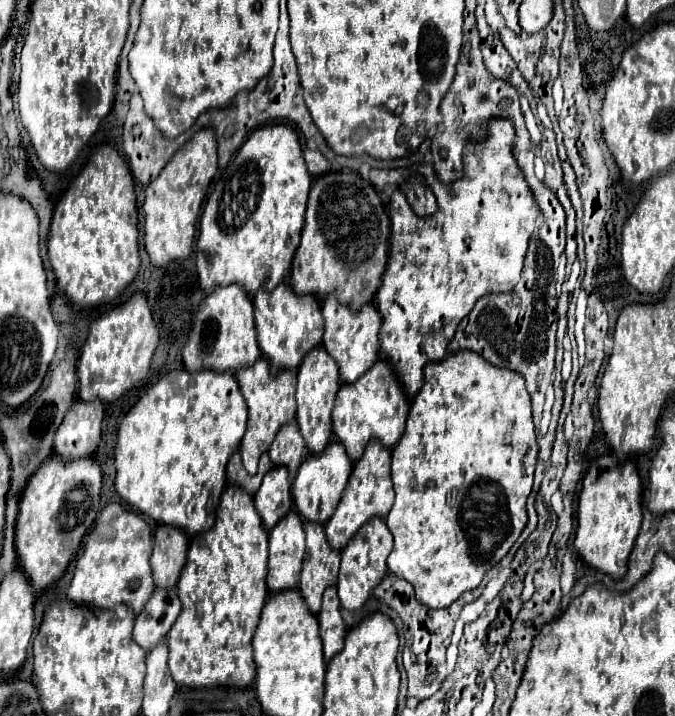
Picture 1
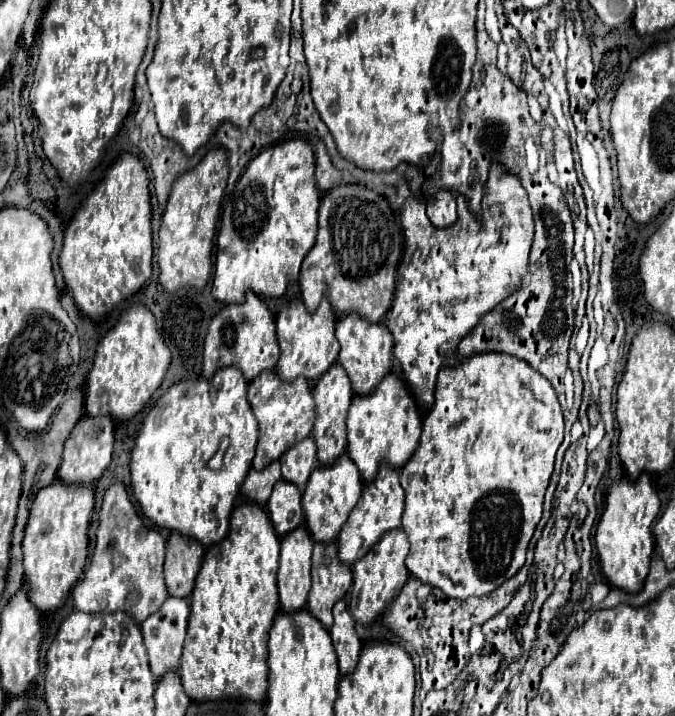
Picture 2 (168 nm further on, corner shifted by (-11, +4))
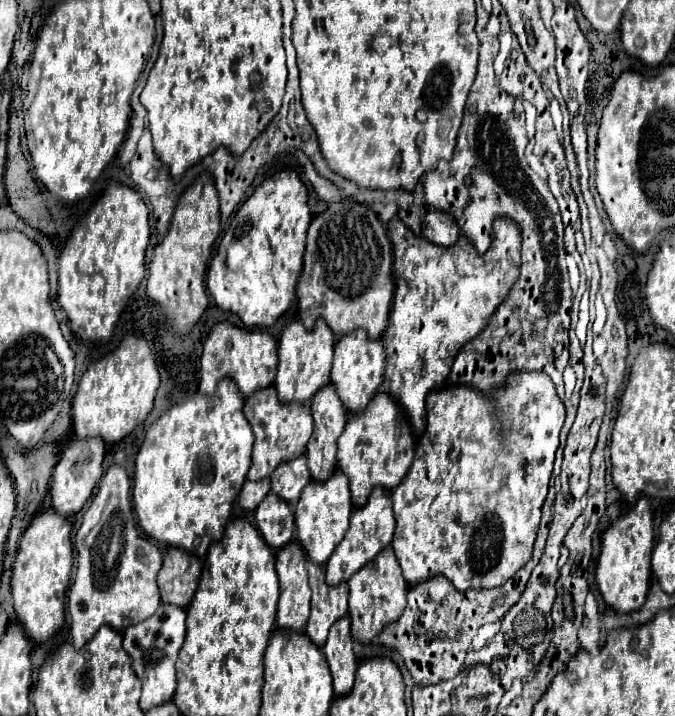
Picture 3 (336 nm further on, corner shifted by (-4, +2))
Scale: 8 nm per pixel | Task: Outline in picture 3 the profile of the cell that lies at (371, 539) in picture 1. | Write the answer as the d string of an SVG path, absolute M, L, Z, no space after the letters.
M390 547L380 551L372 563L368 563L360 571L356 571L350 577L348 587L350 587L348 615L350 615L350 623L352 623L352 637L360 643L370 643L388 623L394 623L406 609L408 583L402 579L400 565Z

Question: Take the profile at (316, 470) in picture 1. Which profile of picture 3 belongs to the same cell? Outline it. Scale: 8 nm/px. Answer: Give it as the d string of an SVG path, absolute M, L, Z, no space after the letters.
M336 471L328 481L312 481L308 487L304 487L302 497L294 509L296 539L312 563L324 565L328 561L328 557L332 555L332 551L348 531L350 513L352 513L350 489L348 489L348 479L342 471Z

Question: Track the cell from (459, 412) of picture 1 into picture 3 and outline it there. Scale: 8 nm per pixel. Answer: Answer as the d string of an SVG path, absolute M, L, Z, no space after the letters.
M516 373L510 375L510 383L500 389L500 393L494 395L482 395L474 387L460 387L460 385L448 385L440 391L432 391L426 399L426 413L428 413L428 423L426 431L418 441L416 447L416 457L414 463L404 477L404 481L392 491L392 507L394 507L394 517L396 517L396 531L390 547L396 553L396 559L402 567L404 579L410 585L418 585L428 581L430 577L444 575L448 581L458 591L466 589L490 589L490 587L500 587L500 583L506 583L530 557L532 557L532 547L536 541L538 533L538 523L540 523L540 511L548 493L548 481L552 475L552 465L554 465L554 453L558 449L558 433L564 423L564 405L558 401L554 383L548 375L544 373Z

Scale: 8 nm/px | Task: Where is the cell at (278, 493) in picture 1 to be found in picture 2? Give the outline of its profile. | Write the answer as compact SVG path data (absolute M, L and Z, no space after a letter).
M277 481L273 493L267 503L269 519L279 535L289 533L291 529L303 523L303 507L301 507L301 493L289 481Z

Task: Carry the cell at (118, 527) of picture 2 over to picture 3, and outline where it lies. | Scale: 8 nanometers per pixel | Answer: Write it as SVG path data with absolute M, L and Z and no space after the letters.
M112 465L98 483L98 493L84 513L76 533L78 571L68 593L68 613L72 619L70 635L74 649L80 651L100 627L124 631L132 623L148 619L160 607L156 575L162 567L160 549L136 527L132 509L132 483L124 467Z

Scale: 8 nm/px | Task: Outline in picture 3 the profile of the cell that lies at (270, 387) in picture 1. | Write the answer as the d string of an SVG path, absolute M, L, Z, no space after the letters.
M268 387L258 391L254 397L246 399L244 407L246 419L254 433L254 451L252 451L252 465L248 471L248 481L260 481L268 477L280 463L296 459L304 455L306 443L312 435L312 415L310 409L300 403L280 403L276 397L276 389Z

